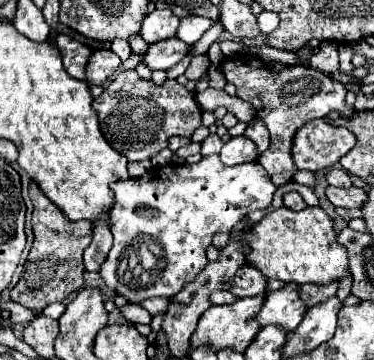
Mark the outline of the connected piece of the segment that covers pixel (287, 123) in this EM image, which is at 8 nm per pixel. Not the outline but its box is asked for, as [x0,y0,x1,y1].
[220,55,350,187]

